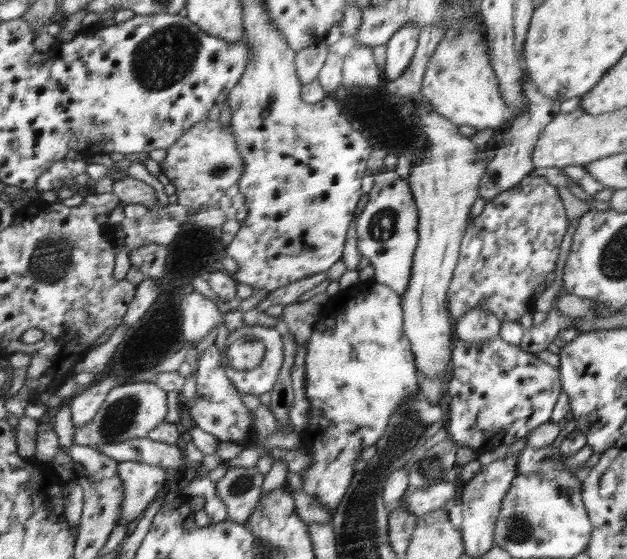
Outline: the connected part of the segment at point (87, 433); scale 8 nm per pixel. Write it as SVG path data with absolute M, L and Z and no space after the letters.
M131 382L113 388L95 416L75 431L75 444L105 448L115 442L146 438L167 416L167 392L153 382Z

